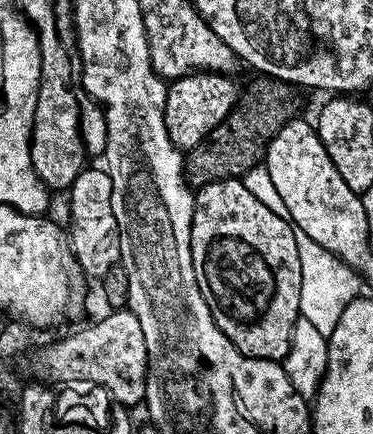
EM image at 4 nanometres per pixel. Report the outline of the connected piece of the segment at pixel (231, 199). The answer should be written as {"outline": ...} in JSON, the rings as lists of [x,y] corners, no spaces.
{"outline":[[[243,178],[208,183],[195,192],[195,197],[190,229],[194,277],[198,281],[198,289],[202,289],[202,297],[206,297],[218,329],[222,329],[222,333],[226,333],[230,342],[246,357],[280,363],[290,353],[294,325],[301,318],[302,264],[293,224],[258,201],[246,189]]]}

